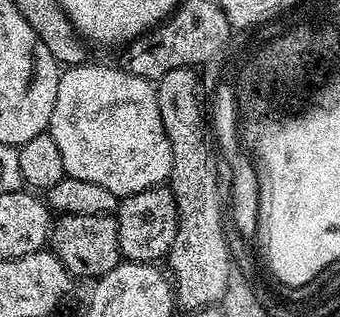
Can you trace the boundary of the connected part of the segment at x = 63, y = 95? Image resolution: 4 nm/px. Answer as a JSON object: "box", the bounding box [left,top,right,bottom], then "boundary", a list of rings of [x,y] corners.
{"box":[46,64,172,199],"boundary":[[[92,64],[70,65],[61,72],[58,99],[54,99],[54,111],[46,130],[58,143],[58,151],[62,151],[65,174],[86,179],[86,183],[98,183],[106,191],[114,191],[117,199],[165,184],[172,175],[172,152],[166,127],[162,127],[162,115],[158,115],[155,84],[123,67]]]}

